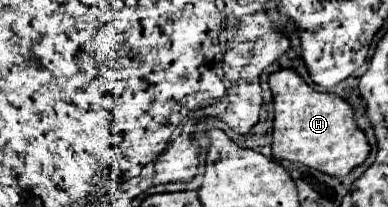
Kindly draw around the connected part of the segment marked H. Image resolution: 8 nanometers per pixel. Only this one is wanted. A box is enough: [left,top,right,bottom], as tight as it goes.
[268,68,368,176]

